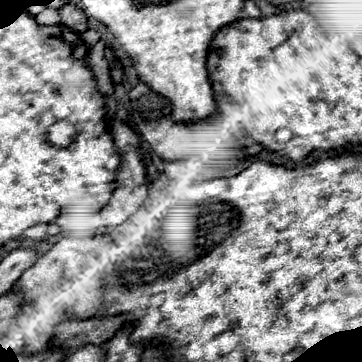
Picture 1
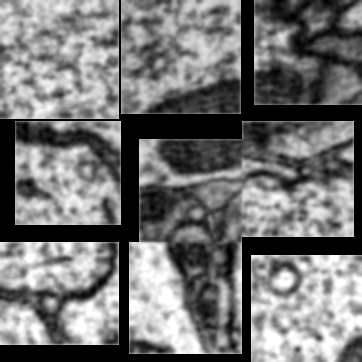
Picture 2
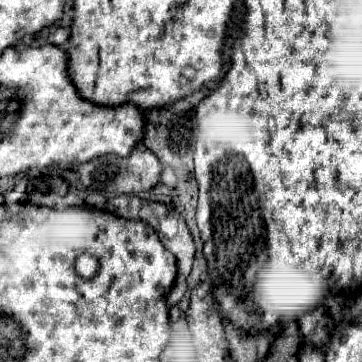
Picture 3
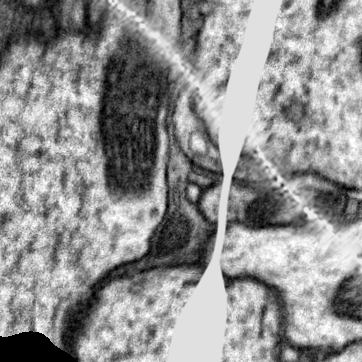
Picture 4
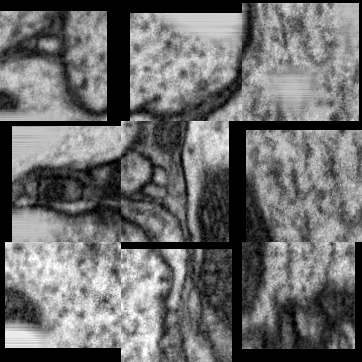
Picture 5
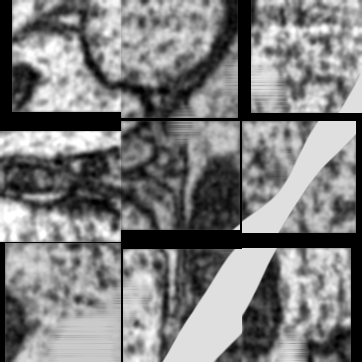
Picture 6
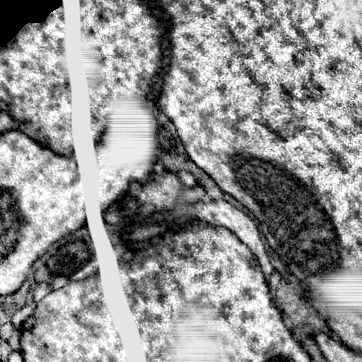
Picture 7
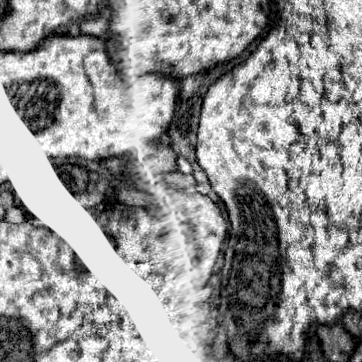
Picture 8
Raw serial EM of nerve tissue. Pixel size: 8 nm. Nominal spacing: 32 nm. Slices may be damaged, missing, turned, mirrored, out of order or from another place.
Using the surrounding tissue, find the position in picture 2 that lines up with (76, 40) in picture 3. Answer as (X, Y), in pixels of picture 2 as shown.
(50, 283)

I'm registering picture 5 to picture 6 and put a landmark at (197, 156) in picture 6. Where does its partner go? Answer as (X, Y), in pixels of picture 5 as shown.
(194, 174)

